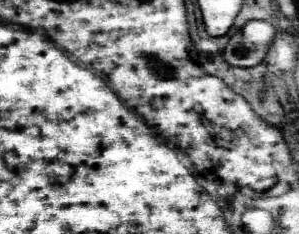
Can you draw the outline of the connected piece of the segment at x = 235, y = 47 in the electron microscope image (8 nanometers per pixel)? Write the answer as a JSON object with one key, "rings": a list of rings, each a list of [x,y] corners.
{"rings":[[[249,21],[241,27],[241,33],[233,35],[223,51],[229,65],[255,67],[259,65],[275,37],[275,27],[267,21]]]}

